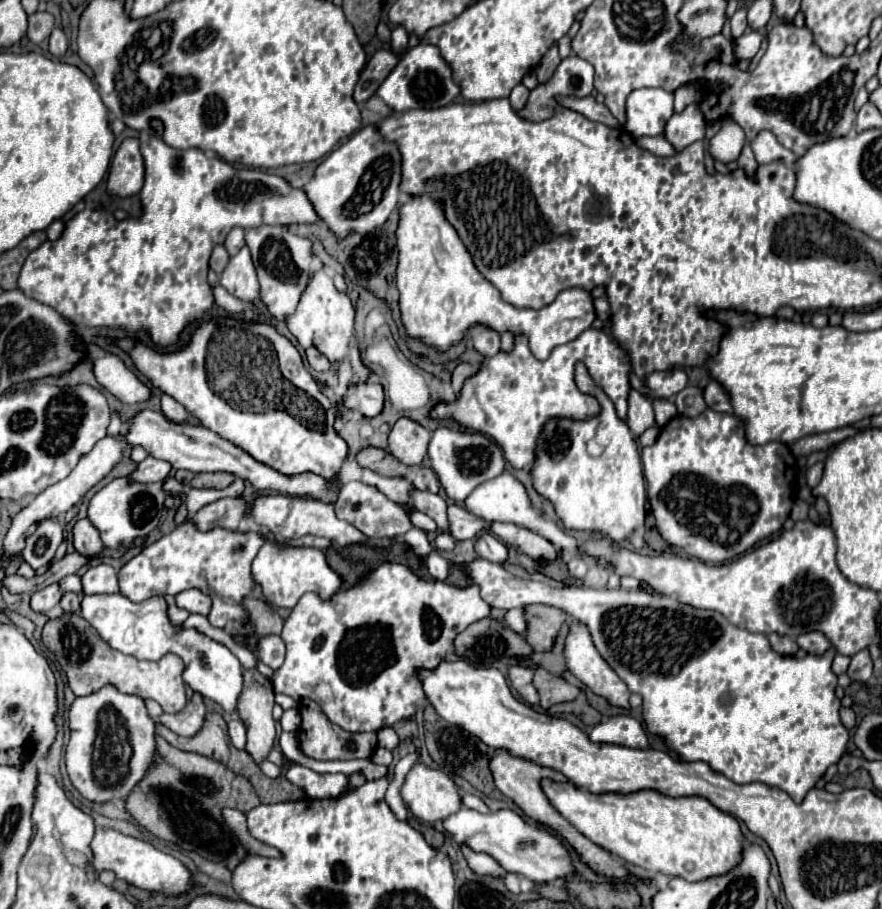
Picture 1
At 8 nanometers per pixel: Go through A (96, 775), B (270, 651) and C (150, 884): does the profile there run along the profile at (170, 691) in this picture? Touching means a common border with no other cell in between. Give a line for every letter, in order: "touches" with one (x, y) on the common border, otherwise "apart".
A: touches (113, 688)
B: apart
C: apart

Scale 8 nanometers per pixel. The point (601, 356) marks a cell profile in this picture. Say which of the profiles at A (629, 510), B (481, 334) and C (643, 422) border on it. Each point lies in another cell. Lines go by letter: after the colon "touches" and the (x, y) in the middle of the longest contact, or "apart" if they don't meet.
A: touches (580, 420)
B: touches (492, 355)
C: touches (628, 405)

